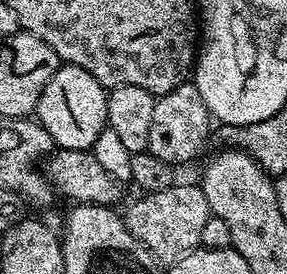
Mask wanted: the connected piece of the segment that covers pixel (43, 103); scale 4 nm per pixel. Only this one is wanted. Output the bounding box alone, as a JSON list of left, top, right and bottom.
[36,63,108,150]

